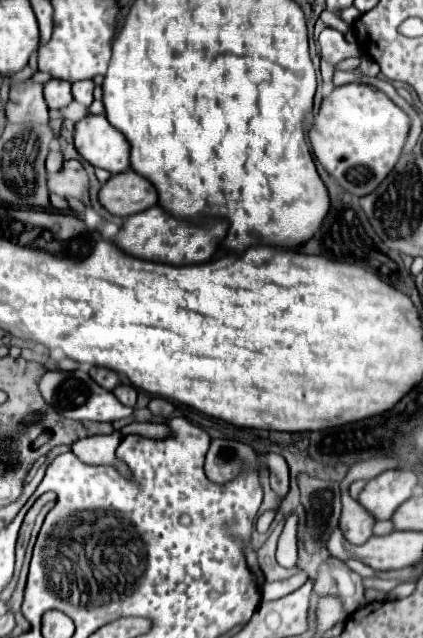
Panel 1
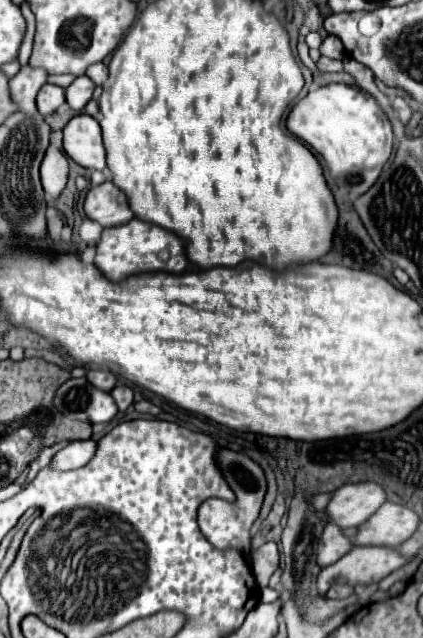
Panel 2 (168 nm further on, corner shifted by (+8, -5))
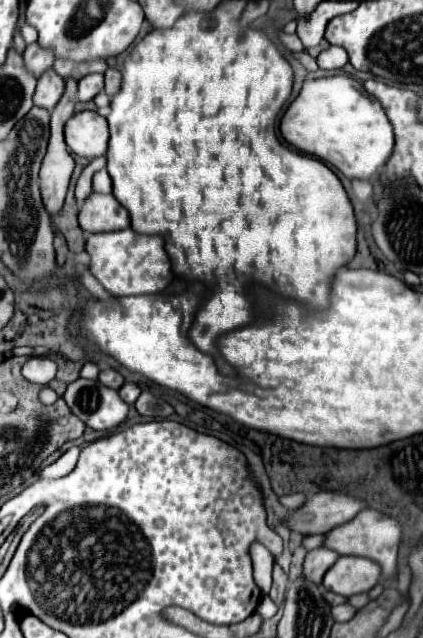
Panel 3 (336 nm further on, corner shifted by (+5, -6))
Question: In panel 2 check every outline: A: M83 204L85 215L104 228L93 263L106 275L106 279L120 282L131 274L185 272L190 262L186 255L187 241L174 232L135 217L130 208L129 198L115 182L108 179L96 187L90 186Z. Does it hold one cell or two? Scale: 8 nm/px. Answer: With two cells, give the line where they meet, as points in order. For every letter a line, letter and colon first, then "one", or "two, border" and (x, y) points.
A: two, border (134, 217), (126, 223), (104, 228)

